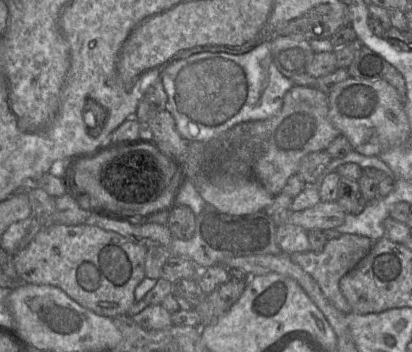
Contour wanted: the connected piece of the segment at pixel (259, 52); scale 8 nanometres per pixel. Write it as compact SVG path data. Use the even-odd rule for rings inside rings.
M270 40L241 55L201 52L174 59L160 72L160 80L167 94L165 110L172 114L177 131L188 142L207 142L238 124L275 116L282 107L285 93L294 86L292 80L284 76L274 64Z

